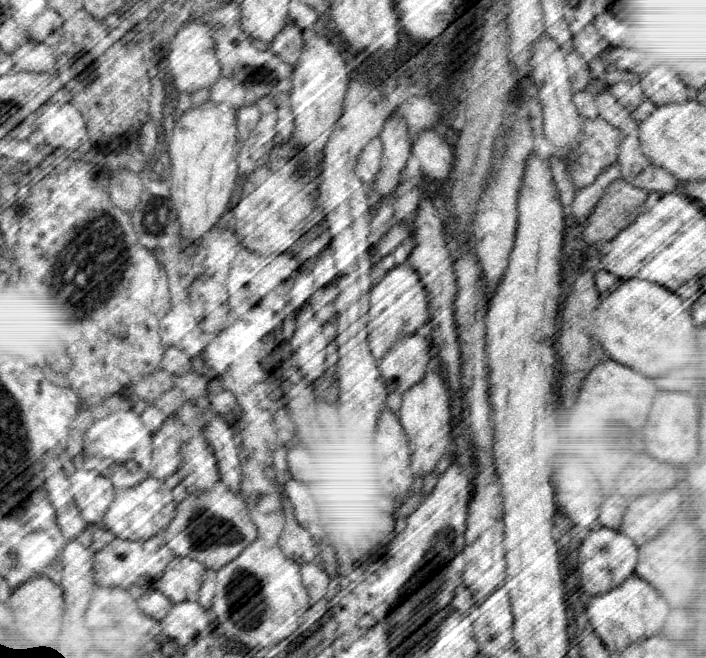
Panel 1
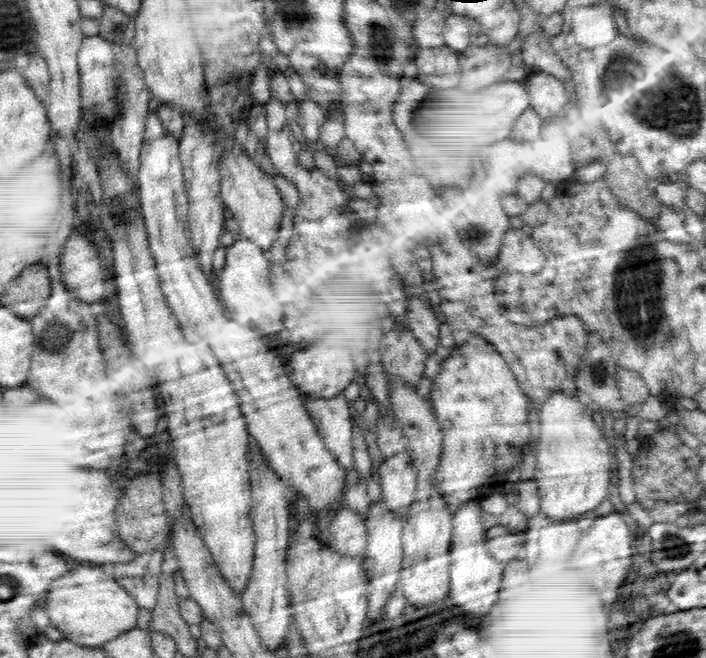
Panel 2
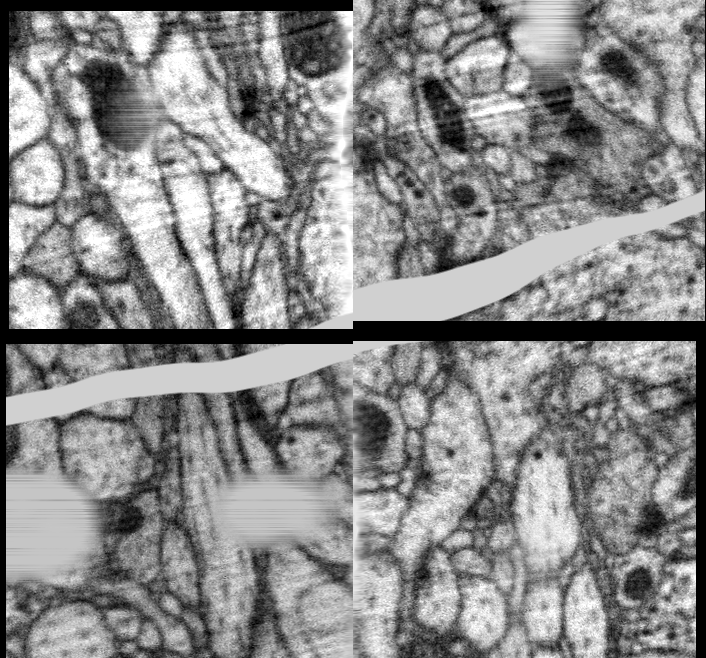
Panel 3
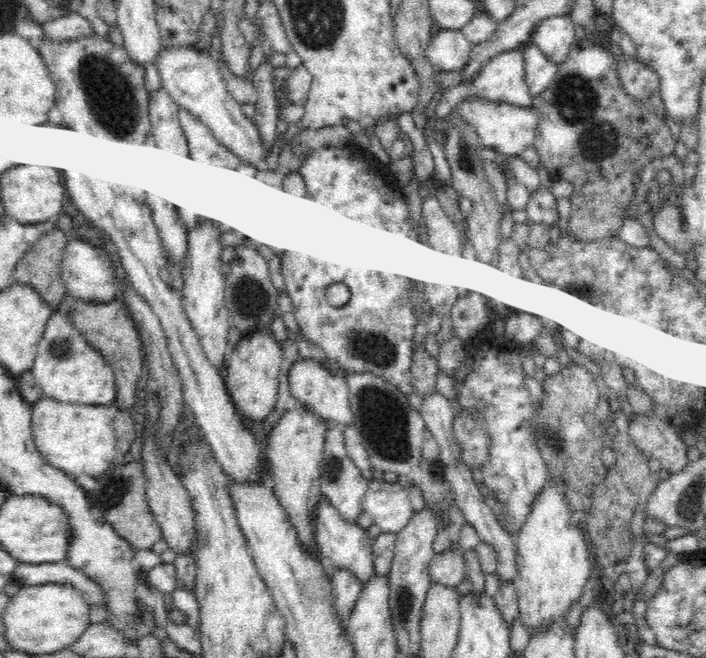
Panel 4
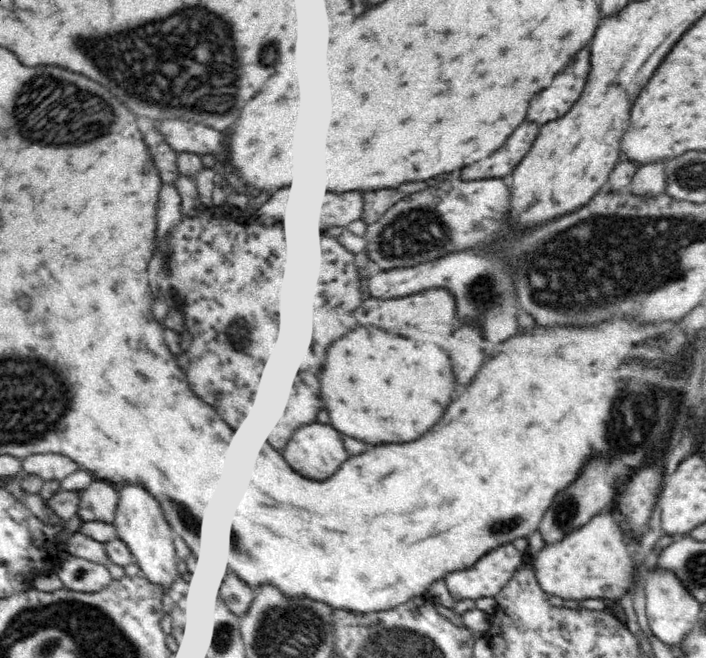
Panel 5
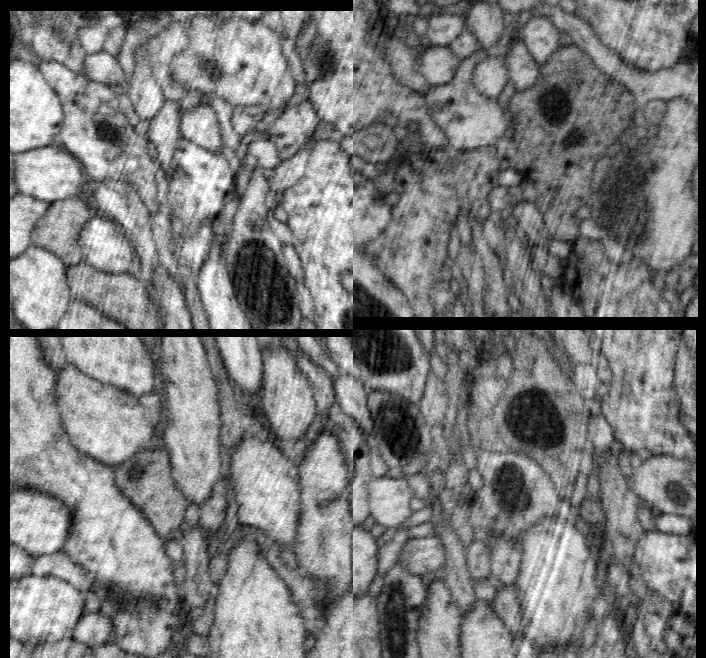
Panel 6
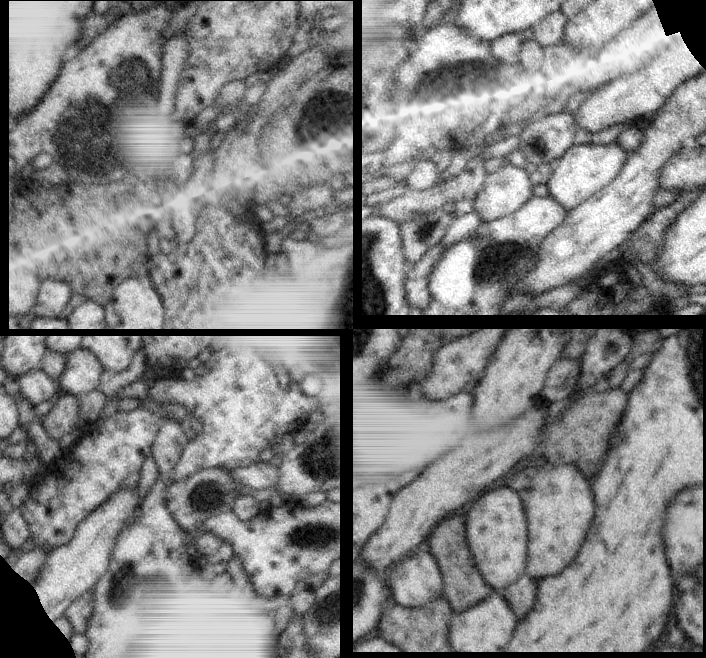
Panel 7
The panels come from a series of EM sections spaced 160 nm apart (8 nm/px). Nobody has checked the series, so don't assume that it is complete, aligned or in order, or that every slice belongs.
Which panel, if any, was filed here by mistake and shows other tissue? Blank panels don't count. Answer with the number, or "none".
5

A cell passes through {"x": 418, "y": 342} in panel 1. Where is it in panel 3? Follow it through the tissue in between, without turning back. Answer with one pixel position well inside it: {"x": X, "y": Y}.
{"x": 309, "y": 403}

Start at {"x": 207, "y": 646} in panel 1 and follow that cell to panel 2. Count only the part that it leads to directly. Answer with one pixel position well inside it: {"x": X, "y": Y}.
{"x": 429, "y": 33}

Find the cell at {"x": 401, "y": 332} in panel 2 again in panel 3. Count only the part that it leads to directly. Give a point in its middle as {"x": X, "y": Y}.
{"x": 373, "y": 436}

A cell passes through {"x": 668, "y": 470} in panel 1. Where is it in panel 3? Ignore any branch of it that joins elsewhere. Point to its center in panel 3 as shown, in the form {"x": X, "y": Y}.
{"x": 53, "y": 258}

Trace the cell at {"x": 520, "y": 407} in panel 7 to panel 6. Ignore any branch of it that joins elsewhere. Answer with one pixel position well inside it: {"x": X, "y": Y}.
{"x": 268, "y": 487}

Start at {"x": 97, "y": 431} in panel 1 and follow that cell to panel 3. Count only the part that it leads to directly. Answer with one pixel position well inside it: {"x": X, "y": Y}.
{"x": 504, "y": 120}

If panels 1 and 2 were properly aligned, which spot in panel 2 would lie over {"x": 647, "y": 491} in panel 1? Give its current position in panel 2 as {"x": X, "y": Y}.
{"x": 12, "y": 290}

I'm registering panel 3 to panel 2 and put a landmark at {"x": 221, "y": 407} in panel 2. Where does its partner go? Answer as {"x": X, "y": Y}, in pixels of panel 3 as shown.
{"x": 220, "y": 462}

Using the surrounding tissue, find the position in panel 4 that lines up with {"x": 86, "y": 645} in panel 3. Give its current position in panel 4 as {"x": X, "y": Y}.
{"x": 82, "y": 617}

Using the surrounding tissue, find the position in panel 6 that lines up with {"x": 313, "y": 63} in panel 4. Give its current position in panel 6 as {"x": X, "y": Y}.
{"x": 313, "y": 102}

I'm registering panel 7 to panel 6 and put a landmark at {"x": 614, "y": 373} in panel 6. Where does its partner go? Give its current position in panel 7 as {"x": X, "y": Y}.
{"x": 238, "y": 65}

